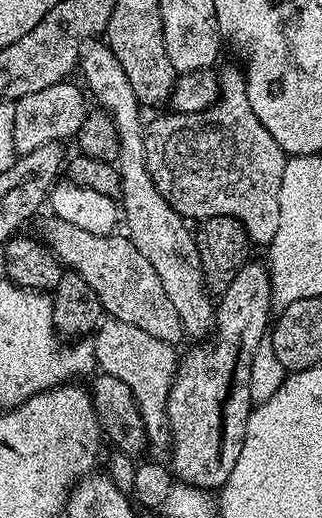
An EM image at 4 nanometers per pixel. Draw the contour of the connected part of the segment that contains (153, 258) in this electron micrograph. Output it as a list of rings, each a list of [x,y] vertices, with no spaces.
[[[108,45],[82,46],[79,75],[85,78],[84,86],[88,94],[97,98],[96,106],[108,113],[119,133],[119,153],[115,166],[121,178],[119,205],[124,226],[125,223],[127,225],[128,238],[154,266],[163,289],[166,290],[167,299],[171,301],[180,323],[184,325],[185,335],[199,337],[198,339],[206,338],[216,324],[216,310],[204,284],[202,259],[199,257],[196,236],[191,229],[189,231],[190,226],[186,220],[166,201],[163,193],[159,193],[147,169],[146,124],[143,119],[141,123],[143,111],[137,102],[135,90],[131,87],[118,57]]]

